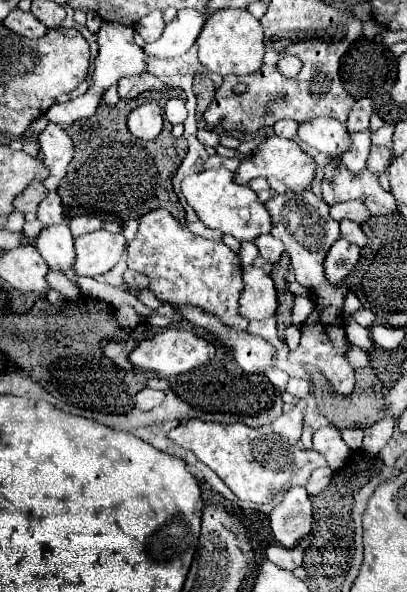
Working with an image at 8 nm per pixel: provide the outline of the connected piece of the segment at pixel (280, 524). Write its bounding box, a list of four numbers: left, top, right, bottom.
[270,487,312,549]

